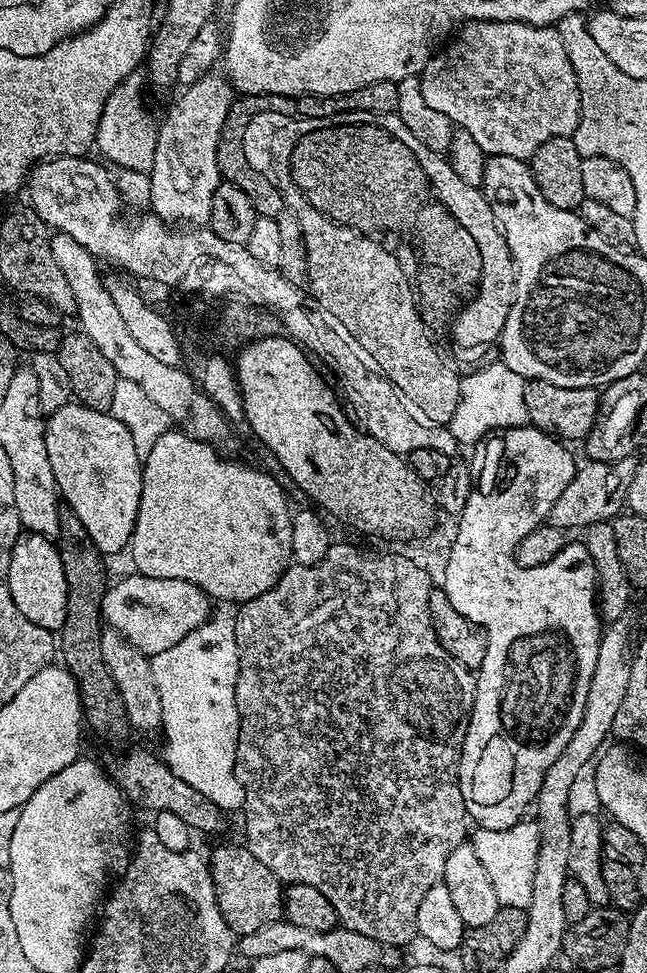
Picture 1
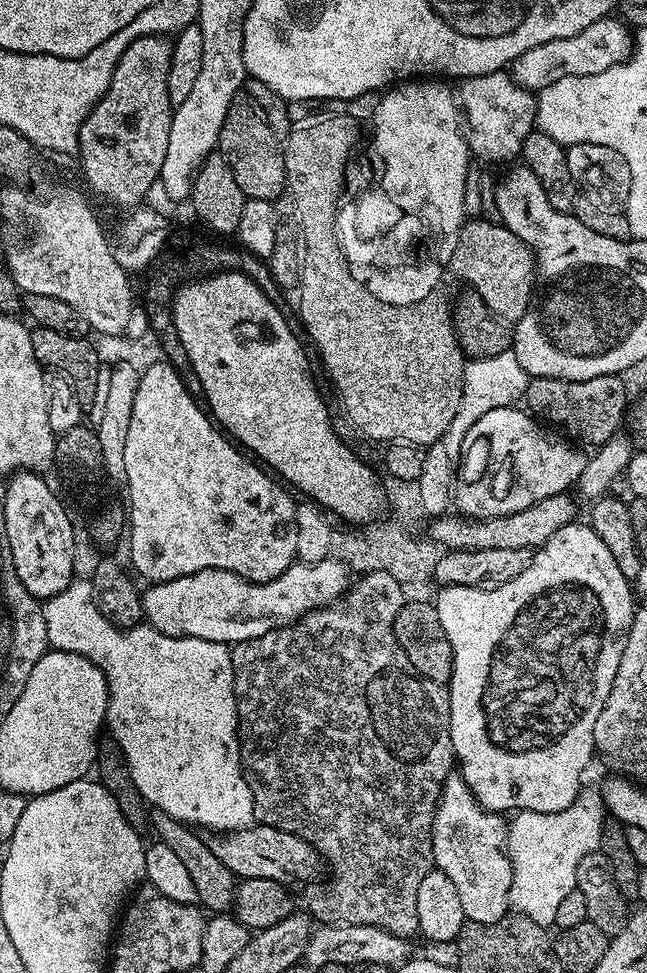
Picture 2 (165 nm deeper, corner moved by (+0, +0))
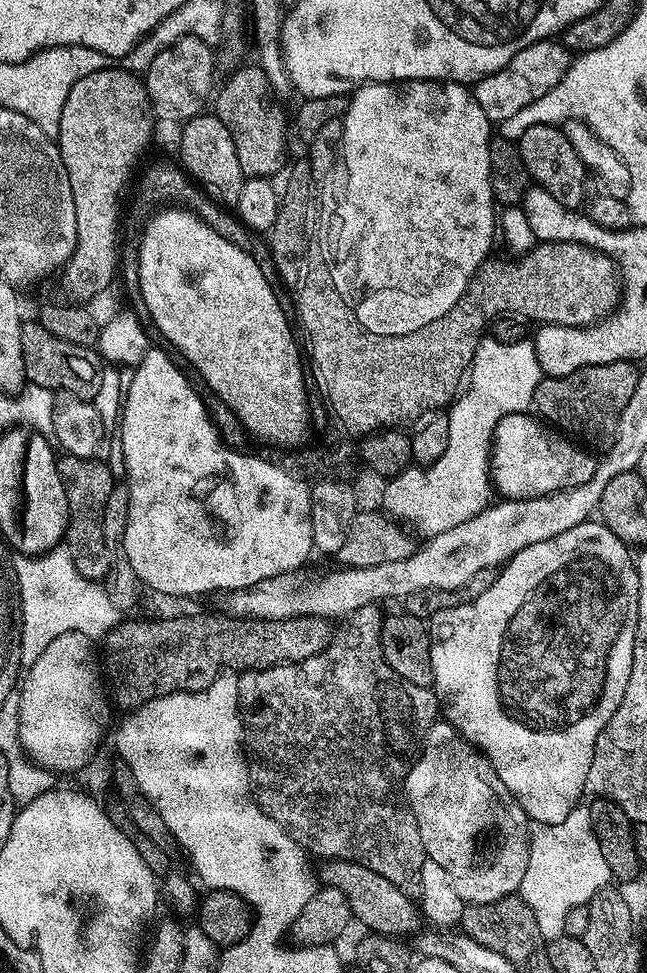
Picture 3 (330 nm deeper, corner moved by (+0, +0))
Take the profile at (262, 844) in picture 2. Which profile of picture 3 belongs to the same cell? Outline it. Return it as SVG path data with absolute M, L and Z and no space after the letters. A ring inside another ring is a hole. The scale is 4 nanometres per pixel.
M328 858L321 864L324 865L320 868L320 878L318 874L319 883L323 887L338 890L350 906L351 919L353 921L361 920L368 927L365 929L369 933L402 938L410 932L416 934L421 931L422 913L417 901L402 890L398 890L398 886L394 886L394 882L382 878L382 874L374 874L374 870L370 870L370 866L362 866L353 860Z

